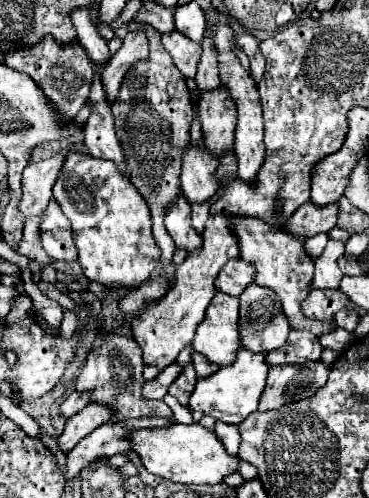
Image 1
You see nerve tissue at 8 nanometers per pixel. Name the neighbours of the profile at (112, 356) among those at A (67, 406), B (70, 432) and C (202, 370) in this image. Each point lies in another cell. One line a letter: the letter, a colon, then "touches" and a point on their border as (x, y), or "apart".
A: touches (84, 392)
B: touches (104, 407)
C: apart

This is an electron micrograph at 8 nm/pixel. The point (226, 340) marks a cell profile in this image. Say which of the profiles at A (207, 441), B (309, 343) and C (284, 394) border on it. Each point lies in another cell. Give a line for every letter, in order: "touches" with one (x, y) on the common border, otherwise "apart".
A: apart
B: apart
C: apart

